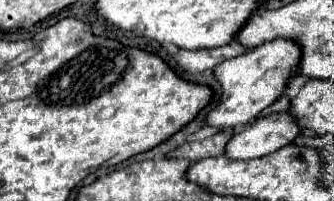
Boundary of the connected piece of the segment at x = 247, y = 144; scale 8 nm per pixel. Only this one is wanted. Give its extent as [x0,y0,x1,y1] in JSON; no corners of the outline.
[225,113,301,161]

